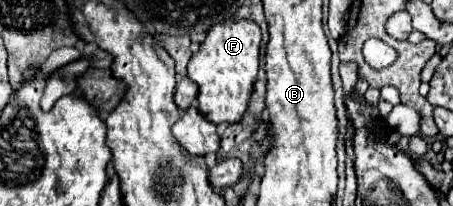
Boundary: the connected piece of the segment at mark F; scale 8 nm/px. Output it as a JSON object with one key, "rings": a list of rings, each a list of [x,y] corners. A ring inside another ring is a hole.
{"rings":[[[227,21],[209,29],[199,53],[191,57],[187,67],[189,79],[199,85],[199,111],[207,117],[207,121],[219,125],[239,123],[243,119],[259,73],[259,43],[261,31],[253,21]]]}

